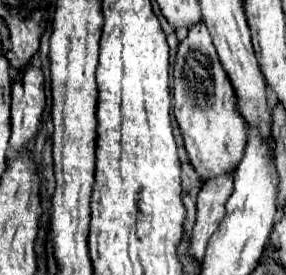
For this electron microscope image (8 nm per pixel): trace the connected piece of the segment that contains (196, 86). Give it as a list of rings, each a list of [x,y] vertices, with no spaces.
[[[200,22],[188,28],[188,36],[178,44],[174,62],[174,116],[184,136],[184,146],[192,166],[202,180],[232,172],[242,160],[248,126],[238,112],[234,86],[224,72],[208,28]]]

